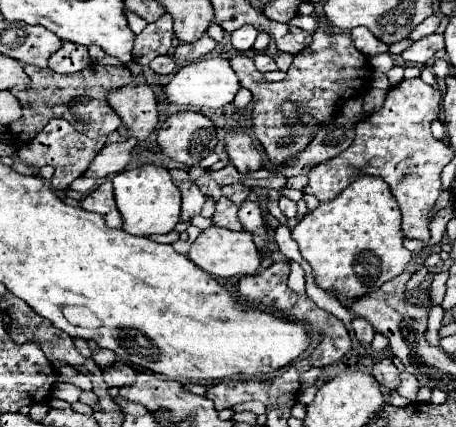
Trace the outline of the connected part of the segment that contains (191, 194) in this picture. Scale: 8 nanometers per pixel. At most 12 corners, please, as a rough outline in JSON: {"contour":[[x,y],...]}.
{"contour":[[177,183],[183,195],[181,221],[201,213],[205,195],[195,183]]}

